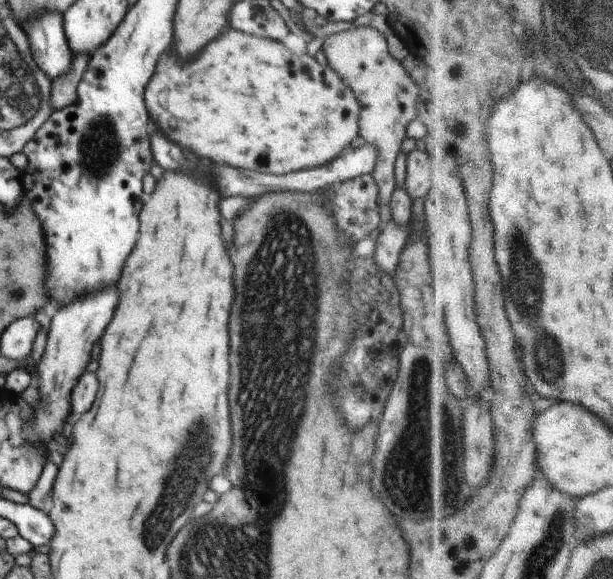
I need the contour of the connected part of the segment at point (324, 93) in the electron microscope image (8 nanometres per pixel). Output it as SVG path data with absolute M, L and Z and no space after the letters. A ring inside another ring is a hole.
M231 29L231 31L221 33L193 61L189 61L185 65L179 65L173 53L169 53L163 61L159 61L159 65L155 69L155 75L151 77L151 81L149 81L149 85L147 85L144 93L147 111L155 119L157 130L163 129L163 133L171 141L179 143L185 149L191 149L199 157L211 159L215 163L225 163L225 165L231 165L231 167L241 167L244 170L263 171L263 173L269 171L269 173L279 175L279 173L299 171L299 169L305 169L305 167L327 165L331 159L337 157L337 153L341 153L347 145L352 145L356 138L359 138L359 103L355 101L353 91L347 87L346 83L343 83L343 79L331 69L331 66L323 67L314 57L310 57L308 54L297 55L288 49L283 42L261 36L258 37L259 39L255 39L255 35L247 35L247 33Z

